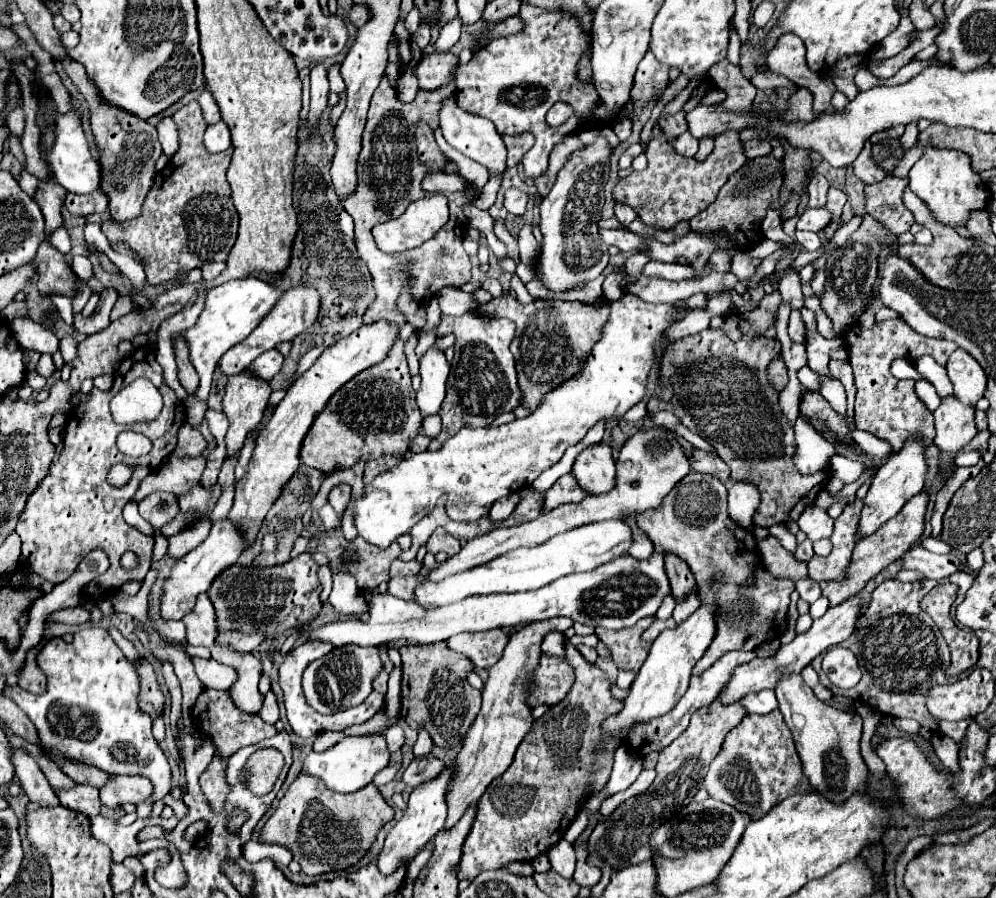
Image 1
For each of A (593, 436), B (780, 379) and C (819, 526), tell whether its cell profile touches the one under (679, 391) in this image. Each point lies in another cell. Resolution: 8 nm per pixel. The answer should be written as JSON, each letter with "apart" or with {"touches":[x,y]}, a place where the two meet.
{"A":"apart","B":{"touches":[767,374]},"C":{"touches":[804,510]}}

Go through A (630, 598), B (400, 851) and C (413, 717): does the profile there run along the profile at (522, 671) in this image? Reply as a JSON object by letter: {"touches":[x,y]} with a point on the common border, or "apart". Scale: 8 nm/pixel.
{"A":{"touches":[547,618]},"B":{"touches":[446,794]},"C":{"touches":[477,713]}}

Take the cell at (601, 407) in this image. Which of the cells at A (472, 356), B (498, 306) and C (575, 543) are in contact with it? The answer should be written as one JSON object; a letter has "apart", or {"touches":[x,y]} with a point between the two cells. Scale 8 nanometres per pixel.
{"A":{"touches":[468,427]},"B":{"touches":[584,362]},"C":"apart"}

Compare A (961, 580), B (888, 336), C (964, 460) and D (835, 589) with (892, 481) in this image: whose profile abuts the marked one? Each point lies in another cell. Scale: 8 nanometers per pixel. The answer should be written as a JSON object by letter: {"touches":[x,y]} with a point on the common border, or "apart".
{"A":"apart","B":{"touches":[909,438]},"C":"apart","D":{"touches":[890,518]}}

